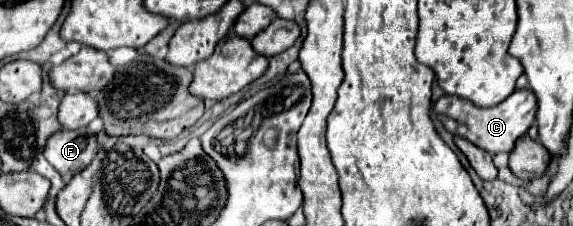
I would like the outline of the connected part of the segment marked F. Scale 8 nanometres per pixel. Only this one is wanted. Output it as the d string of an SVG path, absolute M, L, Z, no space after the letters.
M61 129L47 141L45 159L63 175L65 181L71 181L93 161L97 149L97 133L91 129Z

